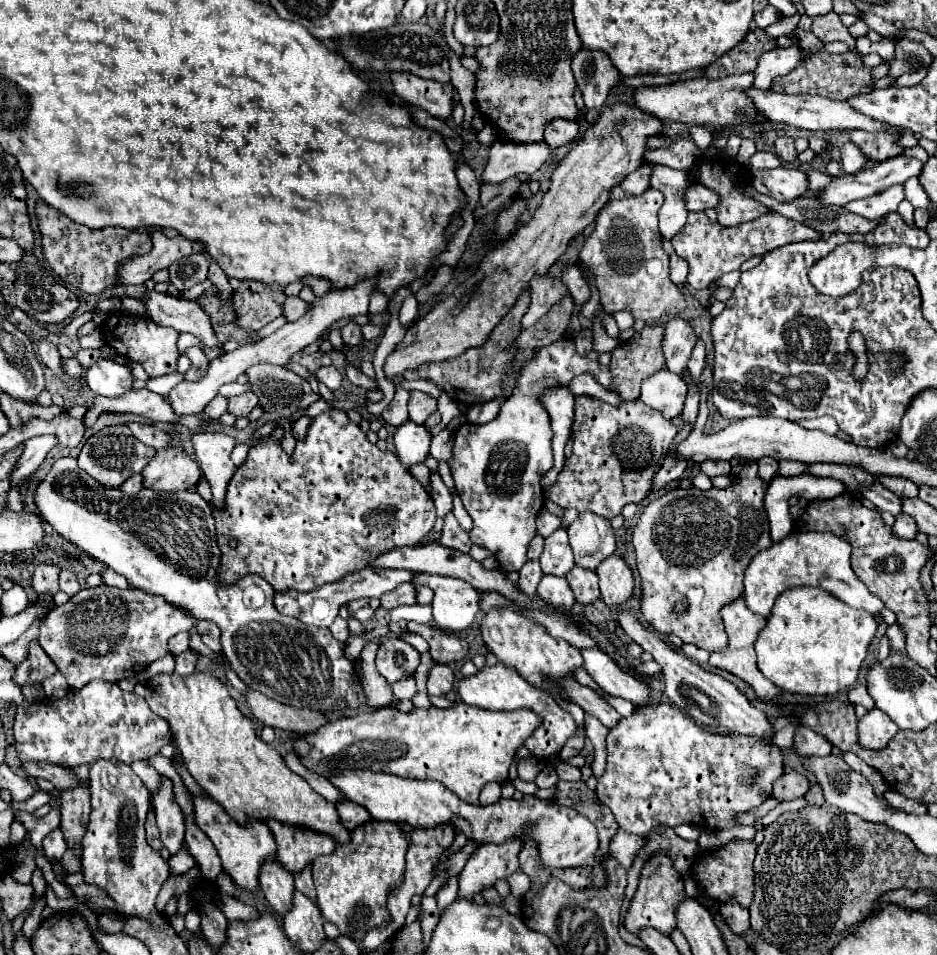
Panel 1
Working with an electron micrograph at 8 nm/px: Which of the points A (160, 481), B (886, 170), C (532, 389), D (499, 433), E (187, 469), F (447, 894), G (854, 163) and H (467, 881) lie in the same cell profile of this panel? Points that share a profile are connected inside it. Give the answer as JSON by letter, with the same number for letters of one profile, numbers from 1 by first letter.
{"A":1,"B":2,"C":3,"D":3,"E":1,"F":4,"G":5,"H":6}

